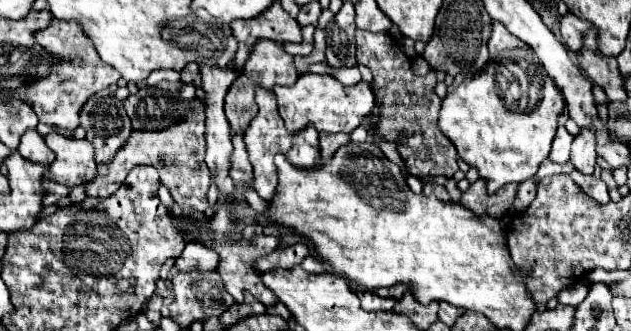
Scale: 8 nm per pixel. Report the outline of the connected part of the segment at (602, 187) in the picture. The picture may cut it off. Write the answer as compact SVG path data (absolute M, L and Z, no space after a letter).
M597 166L592 175L584 175L577 170L573 170L570 176L586 195L596 199L598 203L608 203L610 197L608 197L606 183L600 179L601 172L602 169L600 170L600 167Z

